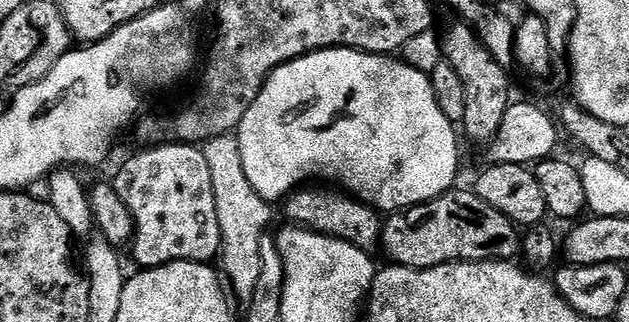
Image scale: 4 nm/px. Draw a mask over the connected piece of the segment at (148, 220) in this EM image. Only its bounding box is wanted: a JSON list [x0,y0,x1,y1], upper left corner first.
[113,144,221,269]

